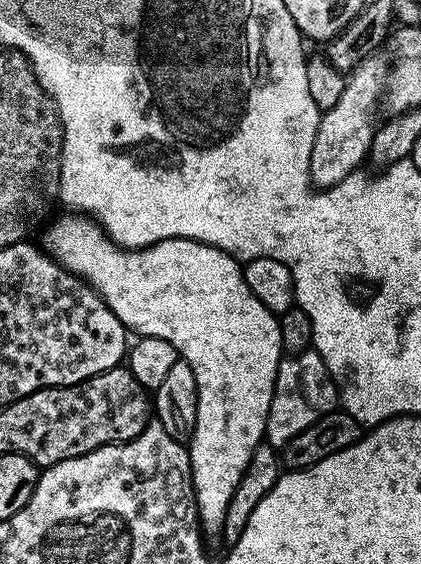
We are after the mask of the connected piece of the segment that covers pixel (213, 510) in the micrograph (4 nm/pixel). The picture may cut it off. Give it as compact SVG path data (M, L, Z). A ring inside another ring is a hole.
M64 215L68 216L60 216L56 221L53 219L43 229L43 232L45 231L44 241L42 241L44 251L52 259L58 261L67 272L73 272L84 283L89 284L106 302L106 306L110 306L110 310L114 310L114 314L123 322L129 333L166 338L166 342L170 342L170 346L174 346L177 357L185 360L190 366L190 370L194 370L194 382L198 382L198 422L194 426L194 434L187 445L190 454L190 466L192 467L192 489L196 495L196 513L200 519L200 531L208 538L212 538L212 536L219 537L223 533L224 523L226 522L226 506L230 506L230 498L234 494L234 490L238 490L238 482L242 482L242 474L246 470L254 450L265 439L264 431L266 430L266 418L270 414L270 398L274 398L274 382L282 359L280 346L282 334L280 333L280 322L277 313L271 312L266 306L262 306L262 302L258 302L258 298L254 298L250 286L246 286L241 261L228 252L223 252L220 248L203 244L197 240L187 240L181 236L175 236L169 240L160 240L148 248L122 248L119 244L113 244L103 228L87 215Z

